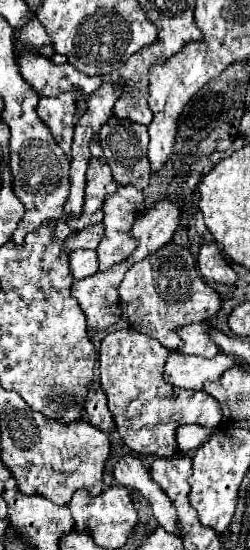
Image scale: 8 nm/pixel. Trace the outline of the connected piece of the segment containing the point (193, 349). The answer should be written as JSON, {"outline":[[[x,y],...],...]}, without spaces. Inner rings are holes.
{"outline":[[[207,323],[181,327],[177,333],[183,339],[183,345],[181,345],[179,351],[185,353],[185,355],[215,357],[219,353],[219,345],[207,335]]]}

